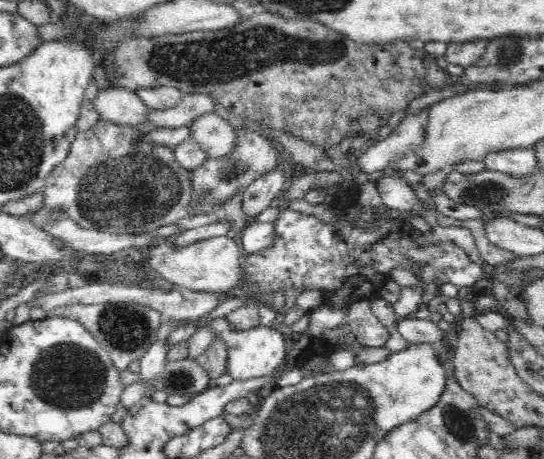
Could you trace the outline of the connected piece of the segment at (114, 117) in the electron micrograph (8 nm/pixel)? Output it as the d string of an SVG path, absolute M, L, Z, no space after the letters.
M121 87L99 90L94 98L94 106L101 120L132 127L147 123L150 114L136 91Z

